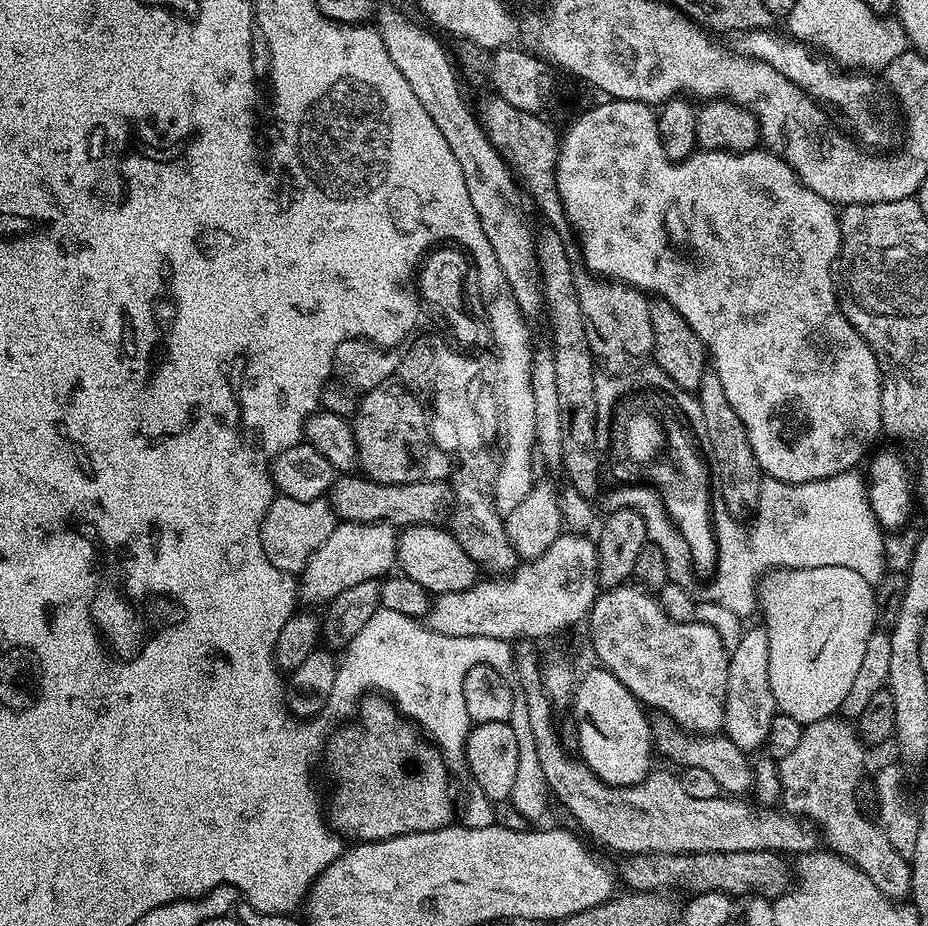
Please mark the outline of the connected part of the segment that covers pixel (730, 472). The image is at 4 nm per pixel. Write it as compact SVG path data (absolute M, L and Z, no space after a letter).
M705 371L700 380L698 399L702 406L702 422L706 426L703 439L712 451L710 471L714 477L715 491L720 491L719 503L728 507L728 513L733 518L743 517L743 512L751 513L760 501L762 473L754 458L754 450L738 414L734 414L734 406L730 406L726 400L726 390L722 390L722 382L718 382L715 372Z

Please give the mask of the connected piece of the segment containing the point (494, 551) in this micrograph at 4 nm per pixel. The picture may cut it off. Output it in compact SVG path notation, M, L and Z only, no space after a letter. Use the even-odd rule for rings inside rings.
M468 478L450 480L450 531L452 537L470 554L470 558L488 574L510 574L516 569L518 557L514 546L506 538L504 517L496 508L496 480L486 482L486 504L482 504L482 496L478 490L472 492ZM490 486L490 490L488 490Z

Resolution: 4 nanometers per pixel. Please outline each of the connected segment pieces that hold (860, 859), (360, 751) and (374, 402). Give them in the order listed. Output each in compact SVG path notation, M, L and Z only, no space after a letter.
M829 718L805 727L802 742L779 761L782 808L819 826L827 847L862 870L887 900L904 902L912 895L912 866L909 857L898 851L887 831L858 806L856 787L866 775L866 744L859 731L847 723L851 724L844 718Z
M391 699L361 700L358 715L344 727L348 726L329 735L322 753L322 760L328 763L328 772L332 775L330 824L341 837L353 836L351 839L356 842L385 840L411 832L438 830L453 823L455 816L452 815L455 812L457 815L458 808L452 805L452 784L448 781L448 768L440 757L441 749L427 739L419 740L417 729L401 717Z
M400 382L380 384L359 397L351 417L352 433L358 450L358 468L363 475L383 484L409 484L419 480L447 481L453 461L435 444L429 432L428 417L423 403L411 396Z

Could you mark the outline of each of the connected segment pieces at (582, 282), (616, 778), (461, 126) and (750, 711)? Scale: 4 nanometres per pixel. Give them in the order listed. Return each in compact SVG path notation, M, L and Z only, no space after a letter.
M592 274L576 276L576 293L588 330L588 345L599 367L624 372L635 360L651 357L654 326L650 326L650 302L639 288L609 282Z
M595 666L584 676L584 681L577 683L574 695L570 701L570 709L578 718L578 729L584 743L586 766L599 783L609 784L612 788L628 788L631 784L642 782L653 771L652 756L654 757L654 741L652 738L652 726L649 713L643 704L614 678L602 666Z
M383 8L375 13L374 28L384 44L384 54L394 66L398 66L400 79L414 90L414 98L422 102L434 126L438 126L438 134L446 138L448 152L454 154L458 167L462 169L462 178L466 178L466 194L470 194L470 206L474 206L480 232L490 241L490 250L494 250L494 258L498 258L498 270L502 270L502 278L506 278L506 286L510 286L518 310L525 318L541 315L544 291L536 261L536 237L534 228L524 217L525 197L521 185L492 144L489 133L477 120L475 111L464 101L464 92L460 89L462 80L449 51L447 54L443 46L406 13Z
M763 626L756 628L745 627L740 633L738 646L730 650L728 658L728 677L726 678L726 710L724 711L723 735L734 742L743 752L755 753L755 748L763 749L768 742L770 734L770 722L778 715L778 709L774 702L774 694L770 690L770 666L768 665L768 643L766 642L766 630Z

